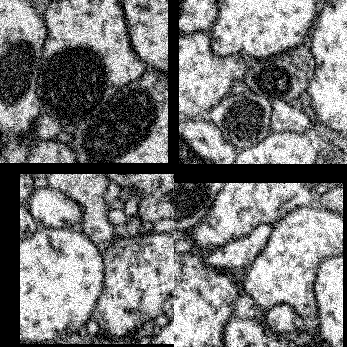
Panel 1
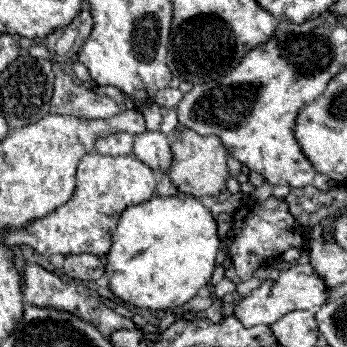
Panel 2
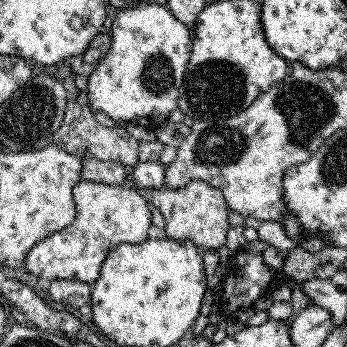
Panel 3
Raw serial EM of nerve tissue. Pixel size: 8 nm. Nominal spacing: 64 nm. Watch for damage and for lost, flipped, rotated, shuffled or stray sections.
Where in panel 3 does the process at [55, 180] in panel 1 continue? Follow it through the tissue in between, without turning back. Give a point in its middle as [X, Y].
[199, 213]

